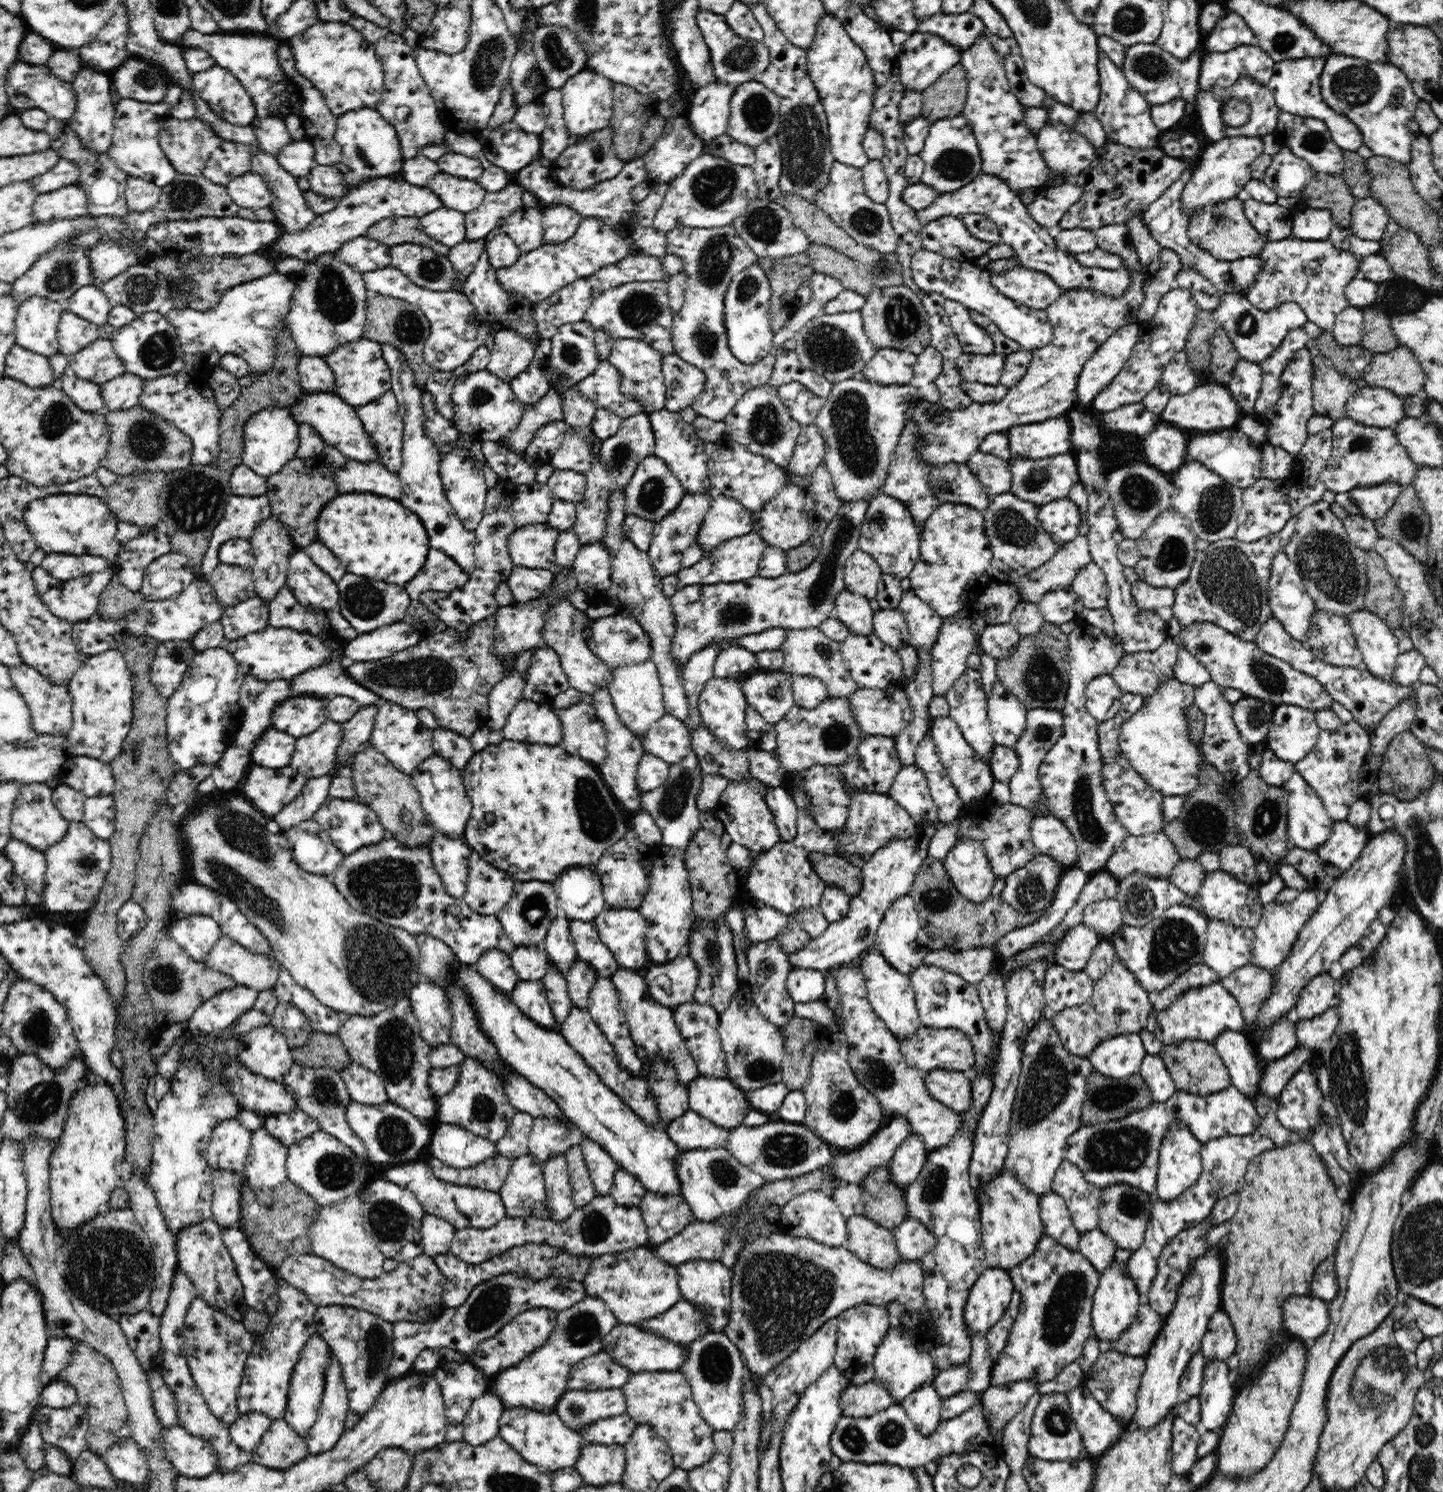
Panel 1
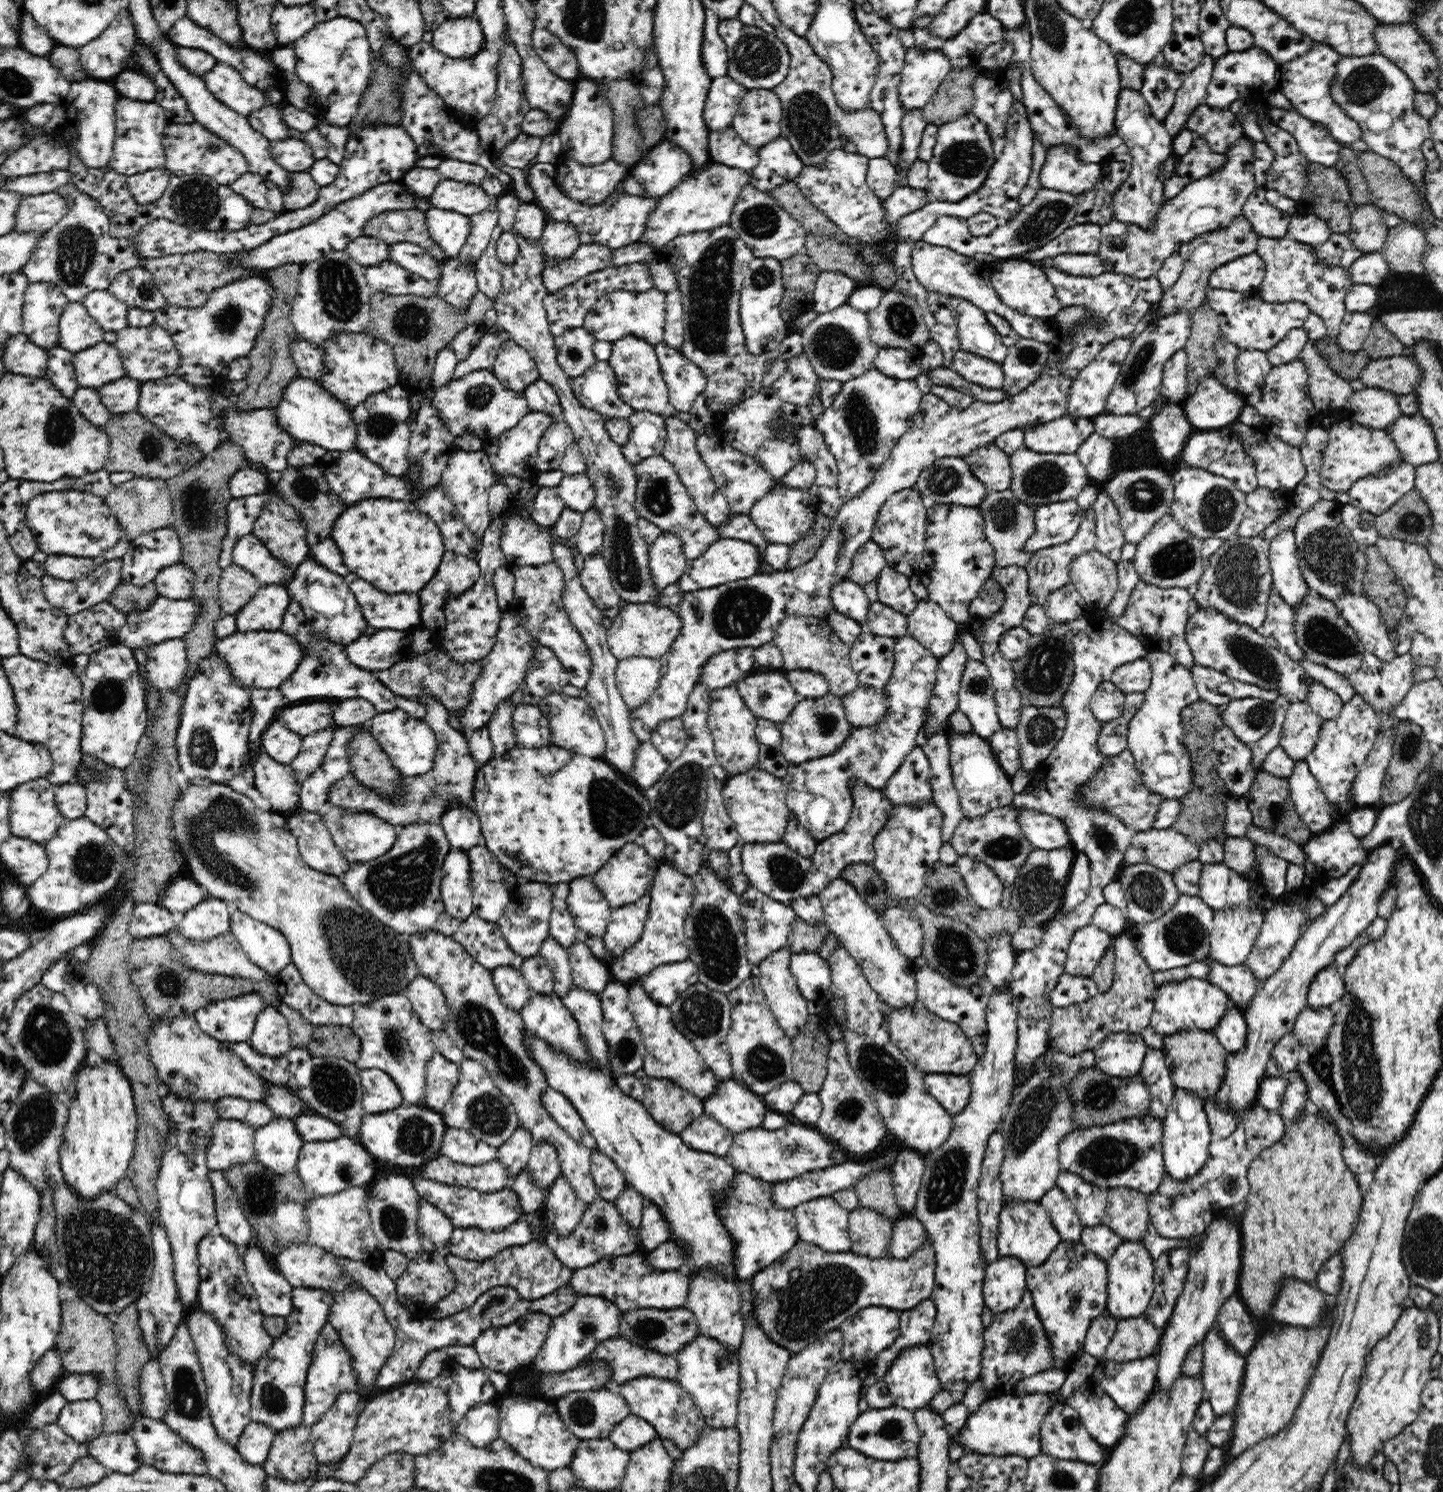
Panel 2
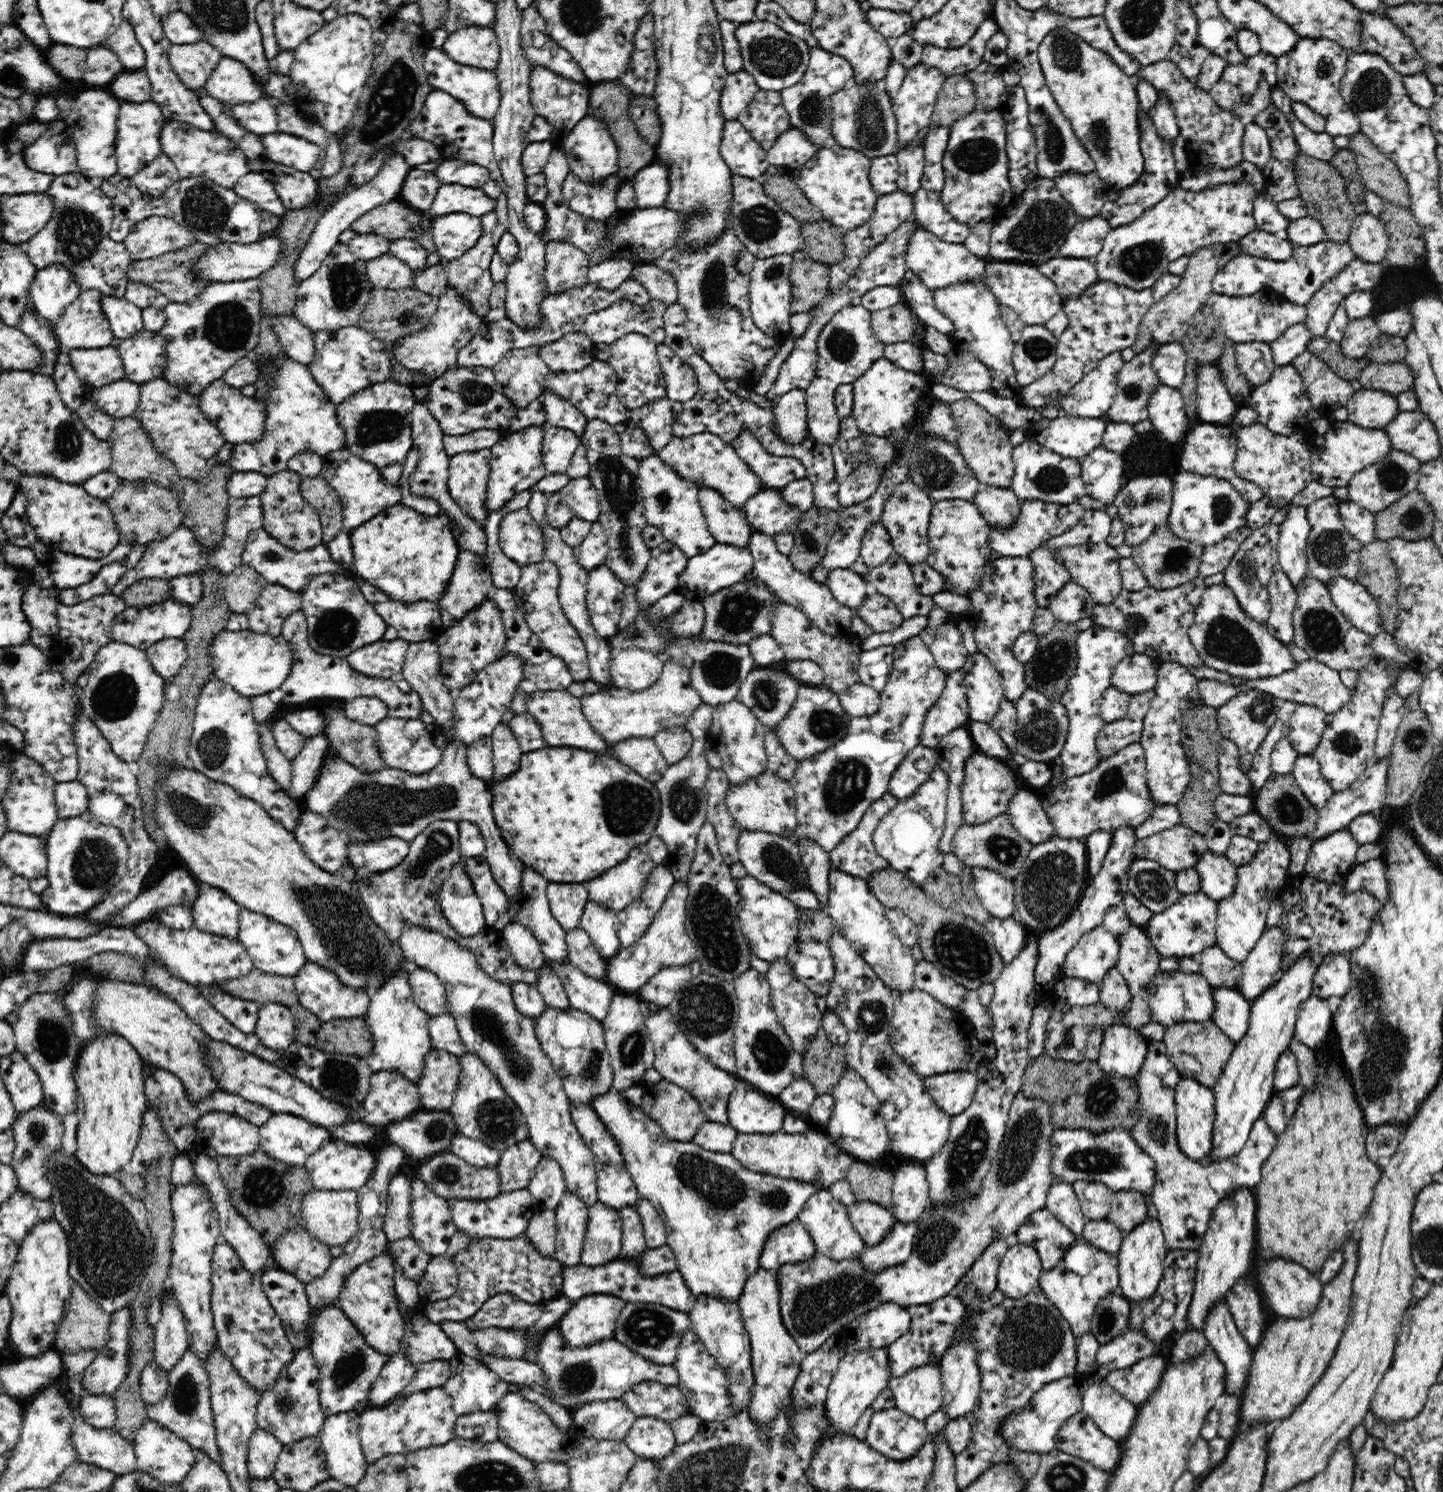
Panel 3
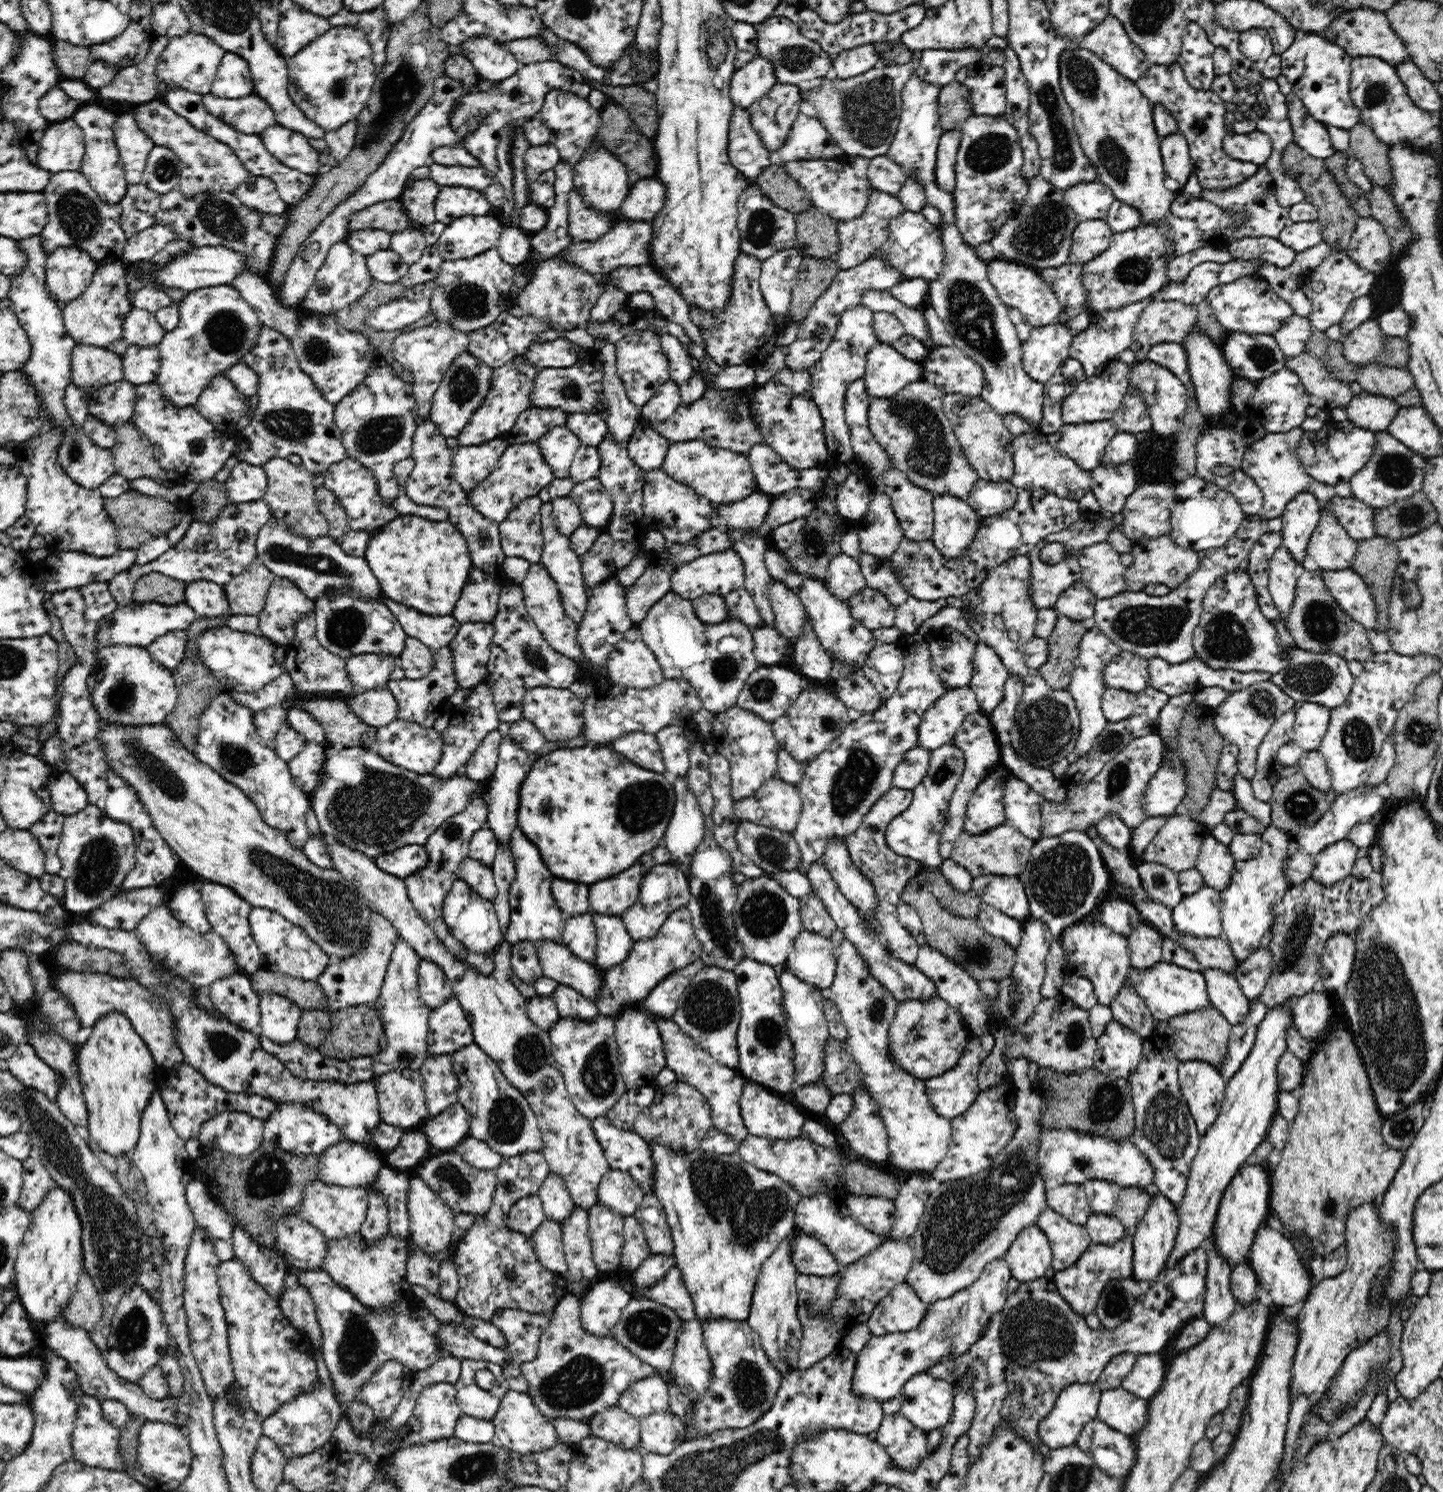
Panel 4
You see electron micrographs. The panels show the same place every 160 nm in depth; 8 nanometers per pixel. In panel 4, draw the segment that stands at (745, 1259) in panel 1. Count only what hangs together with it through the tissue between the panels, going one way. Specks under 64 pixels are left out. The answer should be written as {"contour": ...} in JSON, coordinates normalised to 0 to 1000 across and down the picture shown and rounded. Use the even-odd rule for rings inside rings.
{"contour":[[[705,708],[699,714],[699,722],[702,735],[701,745],[703,746],[703,757],[701,763],[697,765],[684,784],[674,789],[663,792],[656,792],[646,795],[642,811],[635,824],[633,824],[632,832],[633,845],[627,859],[631,861],[633,867],[639,873],[645,875],[649,871],[654,871],[668,865],[680,855],[683,849],[689,845],[696,843],[697,838],[701,836],[708,824],[717,822],[719,815],[726,811],[724,798],[726,793],[720,786],[719,771],[721,766],[722,739],[717,732],[716,725],[712,722],[712,710]],[[581,853],[576,855],[567,856],[564,854],[554,853],[551,858],[552,865],[553,865],[552,867],[552,883],[554,885],[556,893],[552,917],[557,918],[572,910],[583,900],[583,892],[581,891],[576,880],[577,873],[580,869],[581,860],[583,859],[583,854]]]}

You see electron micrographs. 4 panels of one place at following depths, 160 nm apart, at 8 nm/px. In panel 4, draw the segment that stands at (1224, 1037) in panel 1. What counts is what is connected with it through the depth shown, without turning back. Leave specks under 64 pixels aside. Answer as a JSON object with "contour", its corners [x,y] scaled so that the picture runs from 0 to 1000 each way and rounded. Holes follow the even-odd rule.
{"contour":[[[837,649],[834,652],[840,675],[847,679],[852,687],[859,686],[865,680],[868,672],[861,665],[855,652],[845,649]]]}

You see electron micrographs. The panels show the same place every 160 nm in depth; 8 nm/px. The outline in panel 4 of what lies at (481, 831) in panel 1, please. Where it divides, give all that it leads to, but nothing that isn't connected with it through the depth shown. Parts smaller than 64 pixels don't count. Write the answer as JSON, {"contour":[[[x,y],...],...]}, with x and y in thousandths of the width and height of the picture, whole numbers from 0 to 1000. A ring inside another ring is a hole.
{"contour":[[[401,499],[381,503],[369,509],[360,529],[358,558],[370,566],[383,588],[412,592],[437,582],[437,580],[459,566],[468,540],[465,521],[439,513],[423,500]]]}

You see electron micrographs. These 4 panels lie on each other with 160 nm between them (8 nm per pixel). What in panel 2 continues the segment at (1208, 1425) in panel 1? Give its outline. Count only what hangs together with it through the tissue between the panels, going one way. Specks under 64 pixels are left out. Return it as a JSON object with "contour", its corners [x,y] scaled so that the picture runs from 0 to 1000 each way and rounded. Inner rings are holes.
{"contour":[[[840,890],[834,899],[834,918],[832,922],[834,929],[837,932],[836,939],[839,940],[839,943],[840,943],[840,946],[841,946],[843,950],[854,948],[860,934],[863,917],[863,910],[859,907],[857,907],[845,895],[845,893]]]}

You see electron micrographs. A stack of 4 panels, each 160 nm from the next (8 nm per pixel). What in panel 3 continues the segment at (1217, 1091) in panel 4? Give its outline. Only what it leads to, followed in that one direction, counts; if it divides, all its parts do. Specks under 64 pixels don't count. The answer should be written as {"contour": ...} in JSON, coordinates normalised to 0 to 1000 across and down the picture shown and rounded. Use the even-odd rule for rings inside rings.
{"contour":[[[818,723],[815,727],[814,741],[815,743],[815,767],[816,770],[830,779],[834,779],[841,769],[841,753],[842,751],[841,733],[840,730],[825,723]]]}

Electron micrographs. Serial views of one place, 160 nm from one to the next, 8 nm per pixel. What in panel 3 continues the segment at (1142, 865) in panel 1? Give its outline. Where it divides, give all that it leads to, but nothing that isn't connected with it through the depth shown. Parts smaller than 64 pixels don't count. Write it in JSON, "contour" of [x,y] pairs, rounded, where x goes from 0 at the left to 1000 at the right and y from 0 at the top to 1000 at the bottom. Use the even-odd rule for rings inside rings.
{"contour":[[[819,552],[788,562],[786,566],[787,576],[798,576],[814,586],[828,581],[836,570],[835,561]]]}

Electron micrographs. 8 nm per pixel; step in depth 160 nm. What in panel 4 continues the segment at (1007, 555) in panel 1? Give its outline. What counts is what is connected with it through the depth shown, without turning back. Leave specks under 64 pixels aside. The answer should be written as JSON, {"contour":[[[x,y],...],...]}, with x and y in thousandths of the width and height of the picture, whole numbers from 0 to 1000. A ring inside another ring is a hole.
{"contour":[[[678,321],[669,335],[683,347],[700,342],[705,336],[705,330],[705,328],[701,322],[686,323]]]}

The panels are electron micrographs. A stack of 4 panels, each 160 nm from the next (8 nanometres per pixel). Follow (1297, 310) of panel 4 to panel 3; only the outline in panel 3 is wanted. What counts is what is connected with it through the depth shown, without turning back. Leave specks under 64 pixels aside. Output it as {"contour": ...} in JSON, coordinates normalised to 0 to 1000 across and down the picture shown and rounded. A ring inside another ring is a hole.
{"contour":[[[918,161],[913,164],[900,165],[897,167],[894,174],[883,175],[873,174],[868,171],[859,170],[848,179],[848,181],[841,187],[841,196],[851,198],[866,198],[875,193],[880,192],[891,199],[891,201],[898,204],[906,204],[908,199],[919,189],[926,186],[930,181],[939,174],[935,164]]]}

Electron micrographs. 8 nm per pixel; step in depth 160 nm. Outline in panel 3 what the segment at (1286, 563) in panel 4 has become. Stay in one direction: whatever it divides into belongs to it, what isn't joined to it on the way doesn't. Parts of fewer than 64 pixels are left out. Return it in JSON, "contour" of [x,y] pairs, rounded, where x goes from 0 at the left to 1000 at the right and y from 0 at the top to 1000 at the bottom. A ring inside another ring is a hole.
{"contour":[[[887,379],[880,388],[878,396],[881,411],[876,417],[877,422],[884,429],[892,433],[897,428],[896,410],[898,408],[899,399],[898,395],[894,392],[894,388],[887,382]]]}

